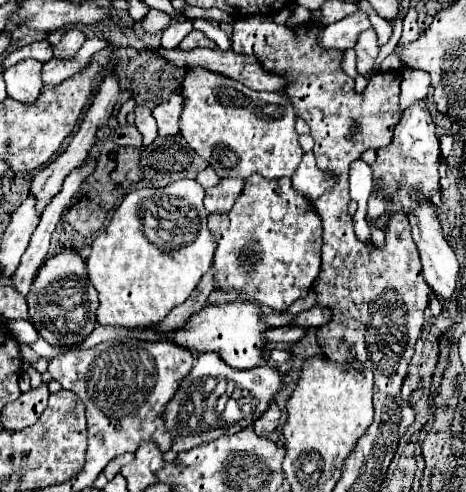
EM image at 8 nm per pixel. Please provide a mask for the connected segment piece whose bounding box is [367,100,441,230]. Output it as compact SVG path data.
M421 100L403 112L399 124L395 126L391 144L377 150L377 158L371 164L375 190L377 196L383 196L389 206L377 220L367 218L367 224L369 226L375 224L379 230L385 230L389 214L411 214L419 206L419 196L433 200L433 196L439 192L439 166L441 166L441 152L435 134L435 124L431 120L425 102Z

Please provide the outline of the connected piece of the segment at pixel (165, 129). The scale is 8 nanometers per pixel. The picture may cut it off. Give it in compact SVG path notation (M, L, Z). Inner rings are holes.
M175 92L169 96L169 100L165 100L163 104L153 108L153 118L157 120L157 128L159 128L159 136L175 136L179 132L179 114L183 110L183 100L181 94Z

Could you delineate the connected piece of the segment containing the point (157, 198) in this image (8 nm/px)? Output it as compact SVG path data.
M177 180L165 188L141 188L131 190L119 208L113 212L113 218L103 234L91 244L91 254L87 258L89 280L99 292L99 324L127 326L127 328L155 328L161 320L179 304L183 304L189 294L195 290L203 274L213 264L215 242L213 234L207 228L207 212L203 208L205 188L195 180Z

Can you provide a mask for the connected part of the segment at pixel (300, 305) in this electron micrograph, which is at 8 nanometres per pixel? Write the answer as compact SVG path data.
M311 290L305 298L297 300L297 302L287 310L287 314L299 314L299 312L303 312L303 310L309 310L309 308L313 308L313 306L315 306L315 300L317 300L317 296L315 296L315 294L313 294L313 290Z

